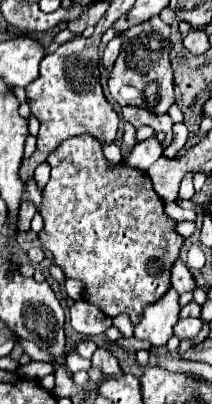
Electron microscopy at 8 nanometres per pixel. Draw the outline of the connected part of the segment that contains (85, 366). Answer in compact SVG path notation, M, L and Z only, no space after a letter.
M75 351L68 352L66 365L72 374L79 371L88 371L91 368L91 366L89 366L89 360L83 359Z

